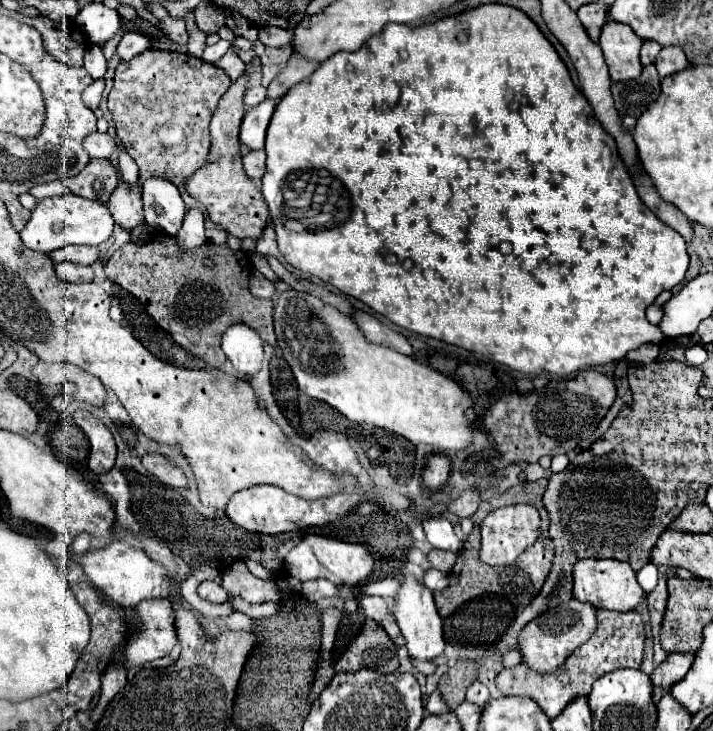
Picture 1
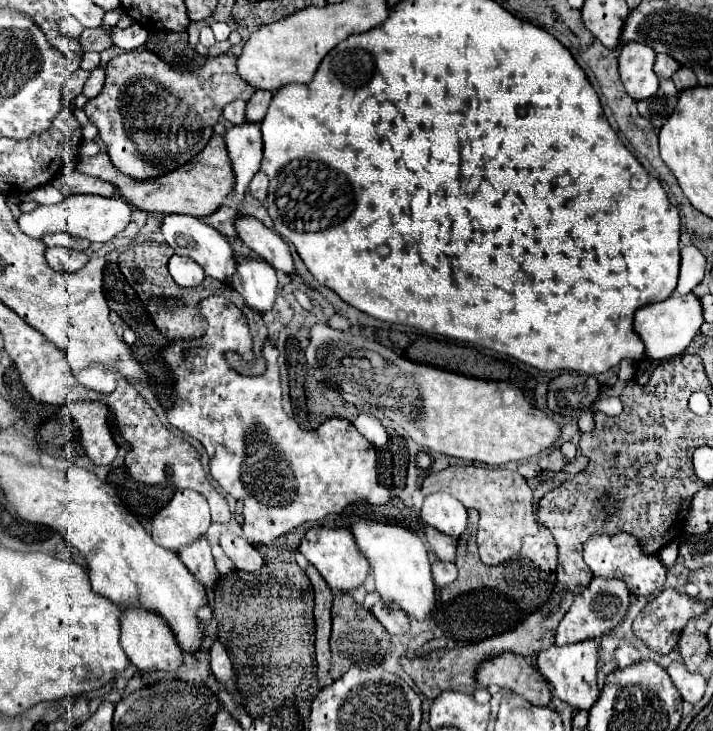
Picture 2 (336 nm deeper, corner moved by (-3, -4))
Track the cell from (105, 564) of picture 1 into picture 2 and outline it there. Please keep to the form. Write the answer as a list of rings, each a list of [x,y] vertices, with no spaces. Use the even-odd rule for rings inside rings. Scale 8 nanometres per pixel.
[[[123,609],[121,619],[121,647],[129,661],[143,673],[151,671],[177,671],[183,665],[181,649],[173,639],[173,633],[167,629],[167,623],[157,619],[155,613],[145,609]]]

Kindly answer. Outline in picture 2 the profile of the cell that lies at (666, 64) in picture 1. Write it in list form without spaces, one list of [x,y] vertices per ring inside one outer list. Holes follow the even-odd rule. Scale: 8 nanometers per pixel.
[[[681,67],[677,71],[677,75],[673,75],[673,83],[679,91],[685,91],[685,89],[691,89],[697,85],[697,77],[689,67]]]

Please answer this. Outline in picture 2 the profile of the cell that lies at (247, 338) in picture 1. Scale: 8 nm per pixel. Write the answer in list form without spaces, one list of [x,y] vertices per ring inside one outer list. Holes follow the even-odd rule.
[[[249,255],[239,263],[233,277],[233,287],[243,295],[245,303],[261,315],[273,309],[277,285],[277,271],[259,255]]]

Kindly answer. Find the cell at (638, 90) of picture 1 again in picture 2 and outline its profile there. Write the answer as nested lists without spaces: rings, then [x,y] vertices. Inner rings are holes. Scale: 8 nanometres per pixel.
[[[661,79],[657,95],[653,95],[653,99],[639,101],[637,109],[641,111],[641,115],[645,119],[651,121],[651,125],[655,125],[659,129],[669,119],[669,115],[673,113],[675,105],[677,105],[677,93],[679,91],[671,79]]]

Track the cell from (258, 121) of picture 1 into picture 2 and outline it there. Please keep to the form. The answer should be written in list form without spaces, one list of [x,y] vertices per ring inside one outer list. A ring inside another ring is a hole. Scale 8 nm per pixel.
[[[241,123],[227,129],[225,143],[235,173],[233,193],[237,200],[241,201],[249,187],[249,181],[259,171],[263,159],[263,141],[259,123]]]

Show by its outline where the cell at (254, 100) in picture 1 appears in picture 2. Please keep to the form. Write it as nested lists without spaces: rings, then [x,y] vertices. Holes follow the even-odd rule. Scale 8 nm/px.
[[[233,101],[233,103],[227,103],[223,107],[223,117],[231,123],[243,123],[245,121],[245,107],[247,103],[245,101]]]

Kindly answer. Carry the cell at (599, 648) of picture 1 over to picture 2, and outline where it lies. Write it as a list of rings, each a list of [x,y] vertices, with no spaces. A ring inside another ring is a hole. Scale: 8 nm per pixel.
[[[511,651],[489,655],[489,659],[479,663],[475,675],[481,687],[499,685],[501,689],[509,689],[525,697],[533,705],[547,705],[551,699],[547,679],[529,665],[525,657]]]

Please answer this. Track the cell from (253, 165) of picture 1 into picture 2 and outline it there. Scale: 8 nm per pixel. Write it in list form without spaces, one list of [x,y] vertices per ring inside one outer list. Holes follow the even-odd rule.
[[[259,171],[259,173],[251,179],[251,183],[249,183],[249,193],[251,193],[251,197],[255,197],[257,201],[265,201],[265,197],[267,197],[267,183],[269,183],[267,175],[265,175],[263,171]]]

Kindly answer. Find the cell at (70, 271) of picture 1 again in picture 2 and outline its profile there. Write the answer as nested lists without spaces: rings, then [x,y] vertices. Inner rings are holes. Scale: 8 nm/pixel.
[[[49,247],[45,251],[45,257],[55,271],[77,271],[81,265],[89,261],[85,253],[75,249],[65,249],[65,247]]]

